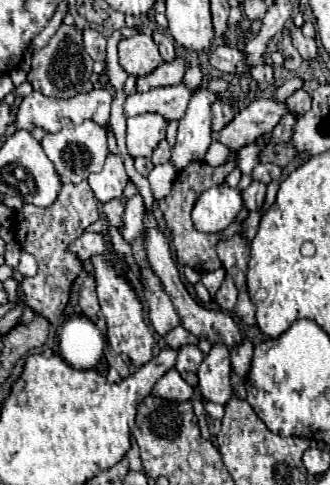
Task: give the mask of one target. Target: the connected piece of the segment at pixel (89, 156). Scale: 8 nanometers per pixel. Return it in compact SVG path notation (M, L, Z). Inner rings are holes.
M61 118L61 130L55 134L45 134L41 140L41 148L47 154L47 158L53 162L55 172L59 174L61 182L79 184L87 180L89 174L101 172L101 166L107 156L107 140L105 140L105 128L85 120L83 124L73 124L69 118Z

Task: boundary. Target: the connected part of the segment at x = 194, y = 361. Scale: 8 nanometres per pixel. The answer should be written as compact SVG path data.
M189 344L189 346L181 346L179 348L179 356L177 356L177 372L181 374L181 378L191 384L191 386L197 386L197 368L199 364L203 362L203 354L197 346Z

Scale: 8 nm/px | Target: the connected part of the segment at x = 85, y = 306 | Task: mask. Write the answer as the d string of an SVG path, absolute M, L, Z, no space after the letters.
M87 274L83 278L83 282L81 282L81 288L79 288L79 306L81 306L83 314L89 320L97 320L99 302L97 302L97 296L95 296L95 282L93 282L91 274Z

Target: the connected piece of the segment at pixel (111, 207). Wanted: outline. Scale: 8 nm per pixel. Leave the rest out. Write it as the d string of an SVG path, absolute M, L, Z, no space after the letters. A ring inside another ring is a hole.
M113 198L105 204L101 204L101 216L107 220L109 226L113 228L123 228L123 212L125 212L125 202L123 198Z

